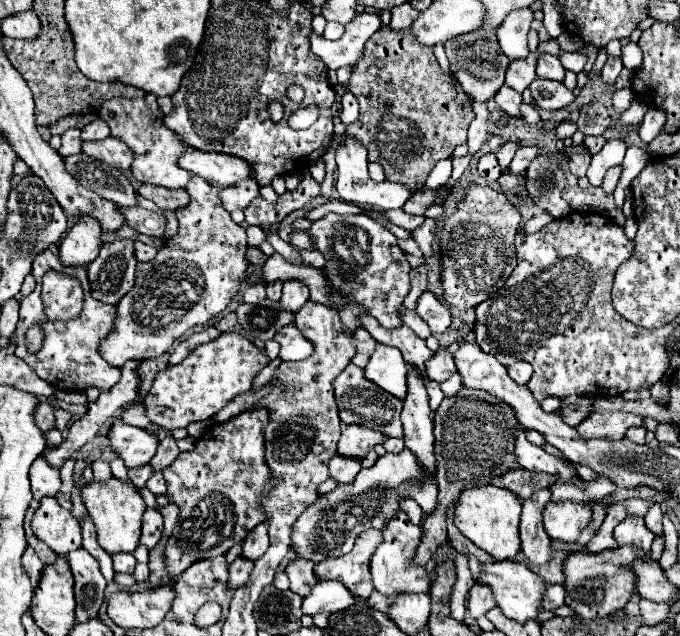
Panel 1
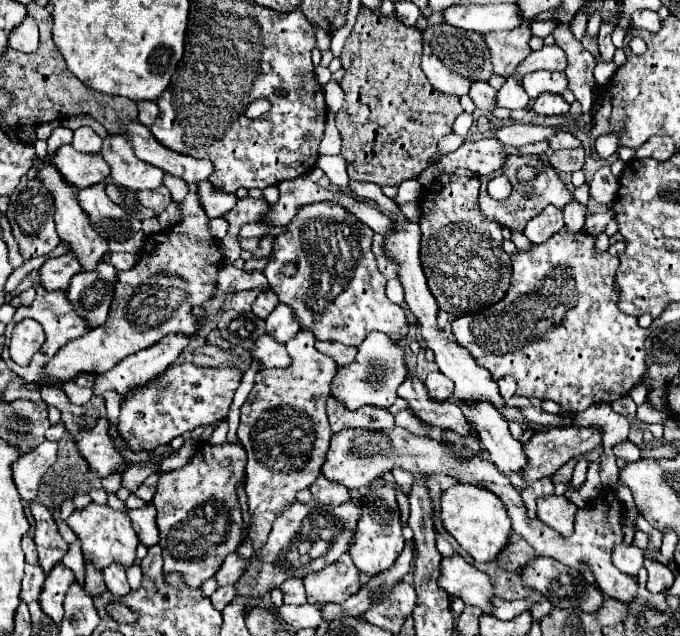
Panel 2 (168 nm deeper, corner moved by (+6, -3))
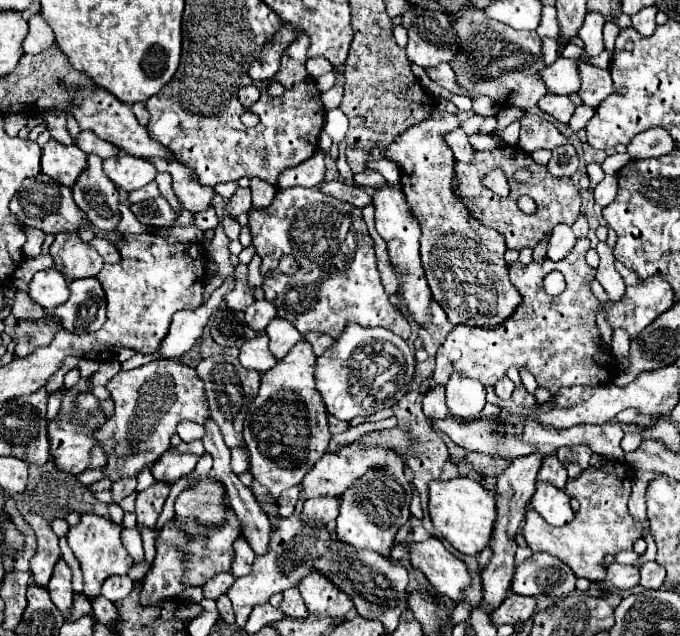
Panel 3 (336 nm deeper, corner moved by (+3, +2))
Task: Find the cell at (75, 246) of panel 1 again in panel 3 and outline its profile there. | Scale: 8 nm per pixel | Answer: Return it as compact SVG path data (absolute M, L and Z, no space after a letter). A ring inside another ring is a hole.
M56 268L40 270L28 286L28 296L44 310L52 310L68 300L68 280Z

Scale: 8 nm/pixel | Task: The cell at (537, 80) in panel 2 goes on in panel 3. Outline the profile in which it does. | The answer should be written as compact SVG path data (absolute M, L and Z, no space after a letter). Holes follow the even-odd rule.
M560 56L552 66L544 68L544 74L540 76L544 78L548 90L554 94L574 94L580 90L580 74L576 60Z

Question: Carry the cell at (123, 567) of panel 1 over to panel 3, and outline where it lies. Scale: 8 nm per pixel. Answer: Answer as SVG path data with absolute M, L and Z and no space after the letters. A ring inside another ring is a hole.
M112 576L104 580L100 594L110 602L118 602L118 600L124 600L132 592L132 588L134 588L134 582L128 576Z

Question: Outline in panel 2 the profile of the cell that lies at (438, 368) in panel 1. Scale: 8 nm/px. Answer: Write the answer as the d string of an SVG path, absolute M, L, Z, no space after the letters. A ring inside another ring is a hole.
M433 371L425 379L425 387L431 395L431 399L443 401L443 399L453 399L453 381L447 379L441 371Z

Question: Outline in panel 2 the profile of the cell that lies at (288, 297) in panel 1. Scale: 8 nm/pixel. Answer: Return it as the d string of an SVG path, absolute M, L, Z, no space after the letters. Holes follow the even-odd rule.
M277 303L277 307L267 317L267 333L281 343L287 343L299 329L301 327L293 309L285 303Z

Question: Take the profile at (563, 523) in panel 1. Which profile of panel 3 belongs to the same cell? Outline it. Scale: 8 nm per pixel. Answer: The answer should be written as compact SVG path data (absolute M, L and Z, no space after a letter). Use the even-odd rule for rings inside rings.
M536 482L536 492L530 506L552 526L564 526L574 520L566 492L548 482Z

